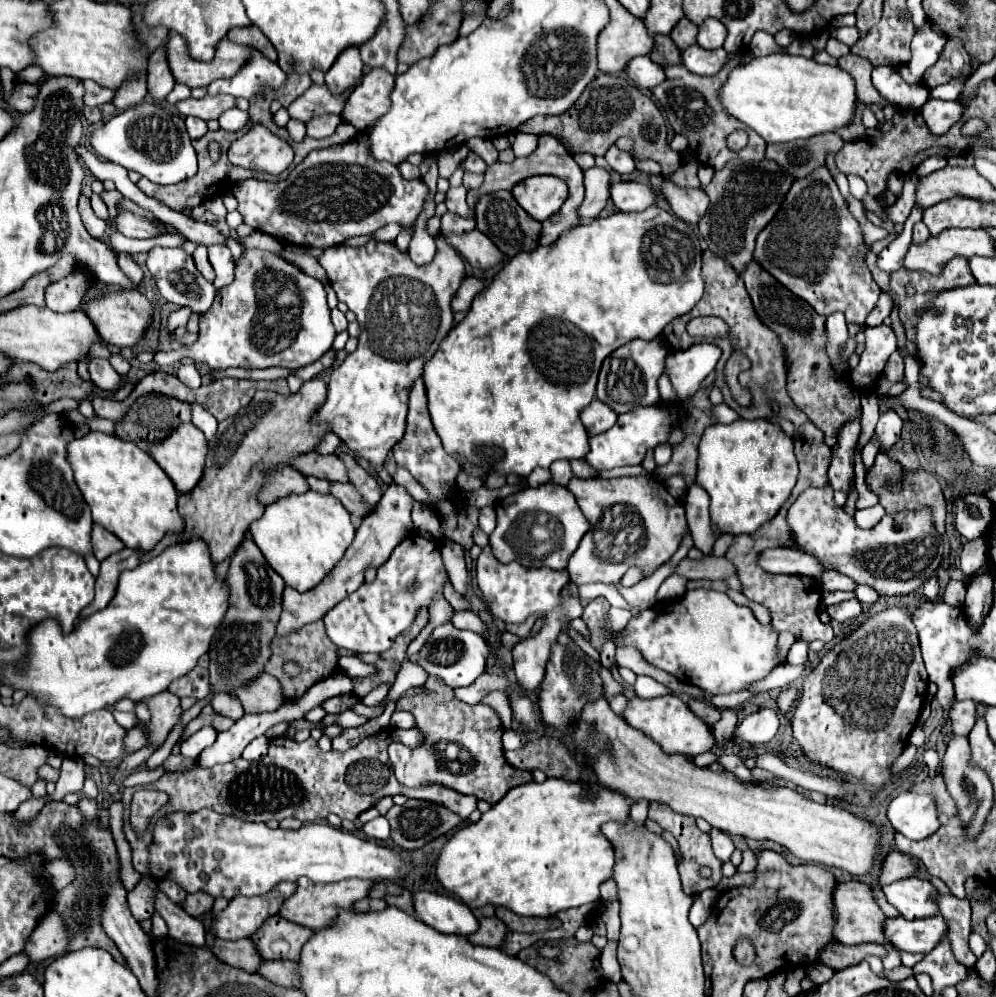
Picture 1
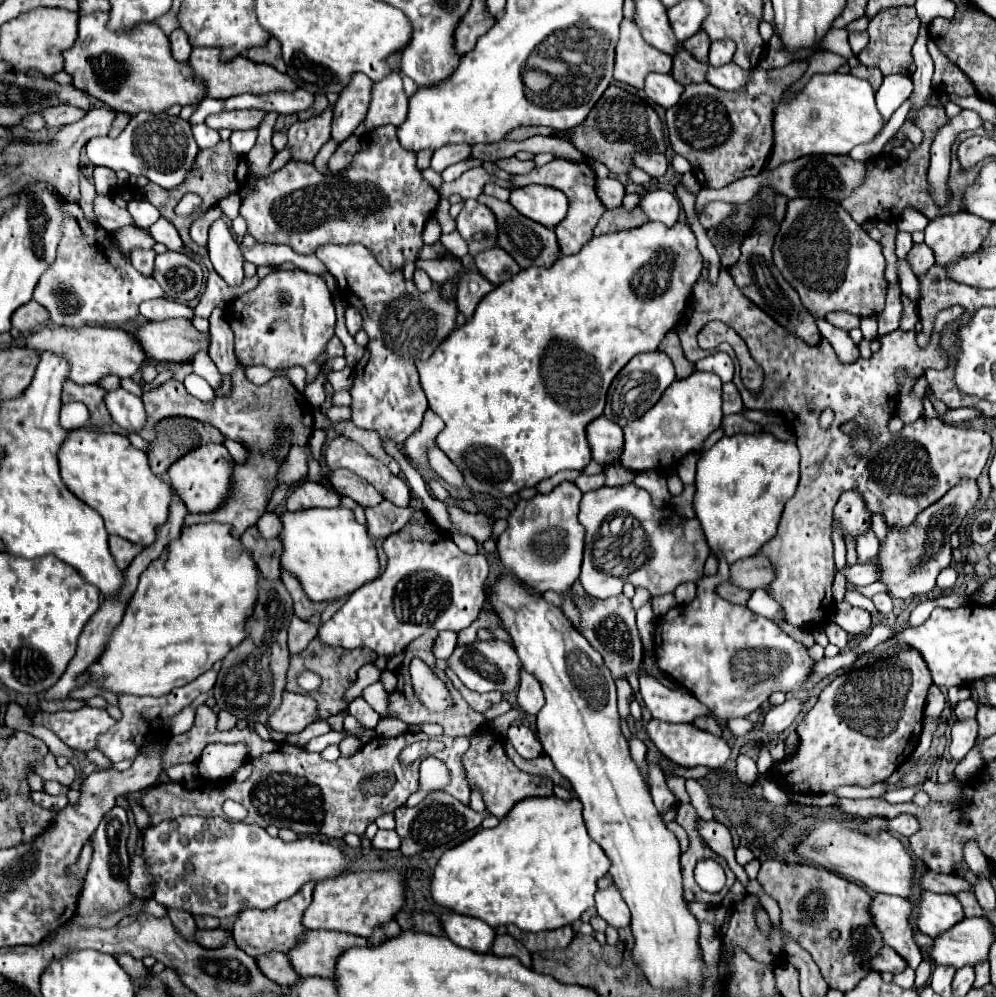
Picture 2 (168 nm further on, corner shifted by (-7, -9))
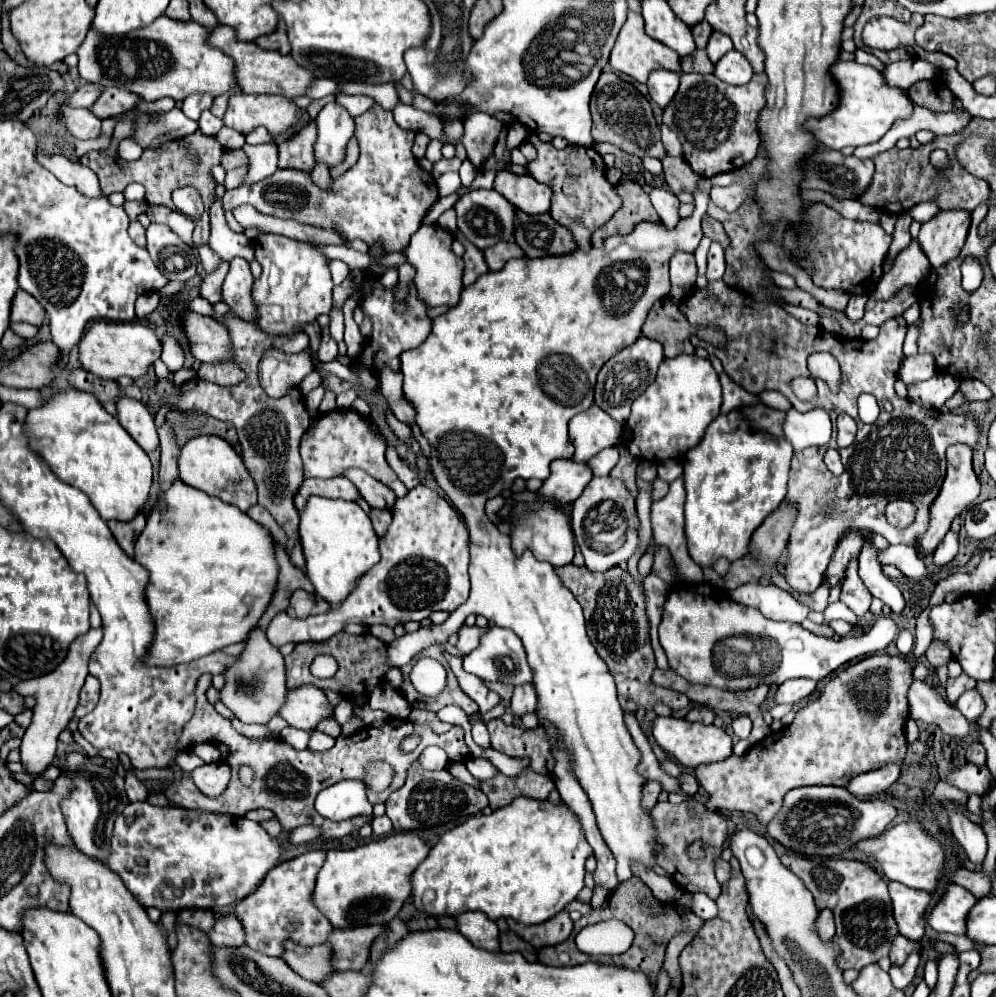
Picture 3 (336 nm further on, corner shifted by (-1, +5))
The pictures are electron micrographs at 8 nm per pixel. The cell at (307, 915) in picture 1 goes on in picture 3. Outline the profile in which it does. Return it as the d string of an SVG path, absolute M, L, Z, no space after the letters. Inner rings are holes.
M391 834L371 844L353 850L329 850L325 864L317 874L317 884L313 890L313 904L335 928L347 926L369 926L369 924L389 924L393 916L399 914L401 906L411 894L411 872L425 860L429 848L415 834Z

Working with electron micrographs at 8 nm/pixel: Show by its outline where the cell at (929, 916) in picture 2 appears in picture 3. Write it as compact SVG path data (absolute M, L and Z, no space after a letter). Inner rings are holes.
M949 884L945 888L941 900L929 912L927 924L935 932L965 934L965 918L975 902L977 902L977 898L969 890L965 890L957 884Z

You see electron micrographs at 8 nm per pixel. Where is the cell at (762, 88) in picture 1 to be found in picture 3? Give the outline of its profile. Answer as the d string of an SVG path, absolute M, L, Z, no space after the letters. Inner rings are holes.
M835 62L831 66L831 76L839 88L837 108L823 118L805 120L805 130L809 130L815 140L819 140L831 150L841 150L843 146L857 148L863 144L877 142L885 136L885 132L897 118L905 118L913 110L913 104L907 94L899 88L889 88L881 78L881 72L871 66L863 66L857 62Z

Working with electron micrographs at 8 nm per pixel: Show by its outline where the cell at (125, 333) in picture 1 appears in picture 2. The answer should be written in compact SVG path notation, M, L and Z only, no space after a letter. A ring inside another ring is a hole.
M185 320L145 322L137 330L137 340L155 362L193 362L195 354L209 348L209 332L199 332Z

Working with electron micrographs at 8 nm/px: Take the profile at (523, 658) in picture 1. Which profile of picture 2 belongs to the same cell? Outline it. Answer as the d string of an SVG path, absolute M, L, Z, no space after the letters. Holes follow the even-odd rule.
M523 670L523 676L521 676L521 686L517 690L517 702L519 702L521 710L527 712L527 714L537 714L545 704L541 684L525 670Z

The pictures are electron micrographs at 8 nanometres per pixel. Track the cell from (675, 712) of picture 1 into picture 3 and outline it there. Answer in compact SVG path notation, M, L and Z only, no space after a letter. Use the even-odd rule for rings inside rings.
M657 716L653 720L653 738L655 742L669 752L679 764L689 766L689 768L697 768L699 764L711 764L711 762L719 762L725 756L731 756L731 736L717 726L705 726L701 722L687 722L685 718L675 718L675 716Z

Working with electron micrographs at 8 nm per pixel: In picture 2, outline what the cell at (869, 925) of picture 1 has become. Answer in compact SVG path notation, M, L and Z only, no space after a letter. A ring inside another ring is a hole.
M877 894L871 902L873 920L885 944L891 946L899 956L903 956L911 968L917 968L923 960L923 954L913 938L911 910L913 904L901 896Z

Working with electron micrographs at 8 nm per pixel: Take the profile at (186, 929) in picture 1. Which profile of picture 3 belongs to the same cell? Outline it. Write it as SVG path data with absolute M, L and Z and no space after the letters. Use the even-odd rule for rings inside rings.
M221 916L217 918L215 926L209 930L209 940L213 942L213 946L241 946L245 944L245 932L241 928L241 924L237 922L235 916Z

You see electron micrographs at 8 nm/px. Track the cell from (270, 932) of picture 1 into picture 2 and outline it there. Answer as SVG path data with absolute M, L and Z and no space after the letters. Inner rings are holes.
M309 930L305 940L297 948L293 948L287 956L293 968L299 970L303 978L305 976L335 978L337 958L353 946L367 946L367 940L343 932Z

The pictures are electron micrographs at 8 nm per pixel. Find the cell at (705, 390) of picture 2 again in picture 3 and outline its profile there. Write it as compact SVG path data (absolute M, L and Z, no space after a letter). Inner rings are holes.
M687 354L667 358L655 382L633 402L631 416L623 426L623 444L639 460L659 462L683 456L687 448L697 446L709 422L717 418L719 408L721 384L709 360Z

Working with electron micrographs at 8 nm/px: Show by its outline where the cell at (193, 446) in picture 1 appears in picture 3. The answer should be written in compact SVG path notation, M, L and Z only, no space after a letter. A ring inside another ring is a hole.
M195 436L193 440L185 442L179 452L179 476L187 486L193 486L209 496L217 496L219 500L239 506L239 510L247 510L257 504L257 486L249 476L241 456L227 444L223 438L217 436Z

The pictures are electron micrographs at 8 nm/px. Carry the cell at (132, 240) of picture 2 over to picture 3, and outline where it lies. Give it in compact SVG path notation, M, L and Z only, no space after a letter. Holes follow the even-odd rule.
M125 202L123 208L131 220L137 220L137 216L147 210L147 202Z

